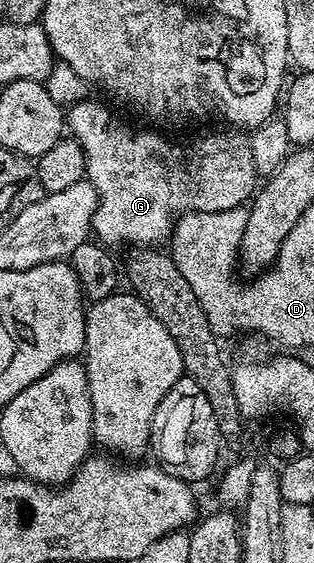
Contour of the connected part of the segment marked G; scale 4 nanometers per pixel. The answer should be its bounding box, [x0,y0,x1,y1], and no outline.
[66,100,258,247]

